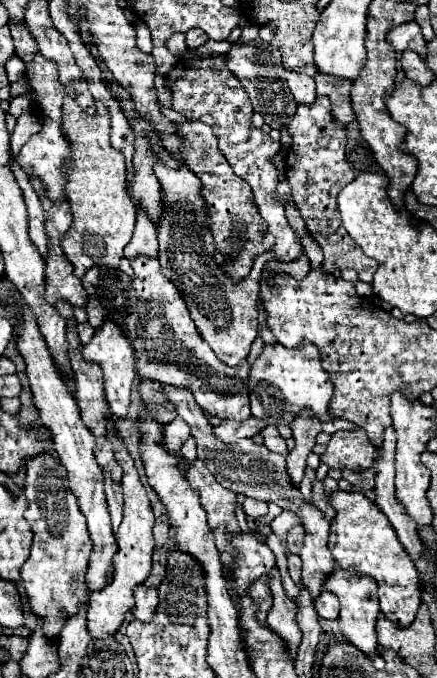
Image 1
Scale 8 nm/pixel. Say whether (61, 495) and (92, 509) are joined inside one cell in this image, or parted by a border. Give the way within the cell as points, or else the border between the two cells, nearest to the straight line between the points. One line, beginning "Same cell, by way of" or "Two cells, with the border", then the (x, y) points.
Two cells, with the border (60, 461), (67, 469), (69, 488), (77, 497), (79, 510), (86, 518), (87, 532), (89, 532), (89, 538), (92, 542), (88, 564)

